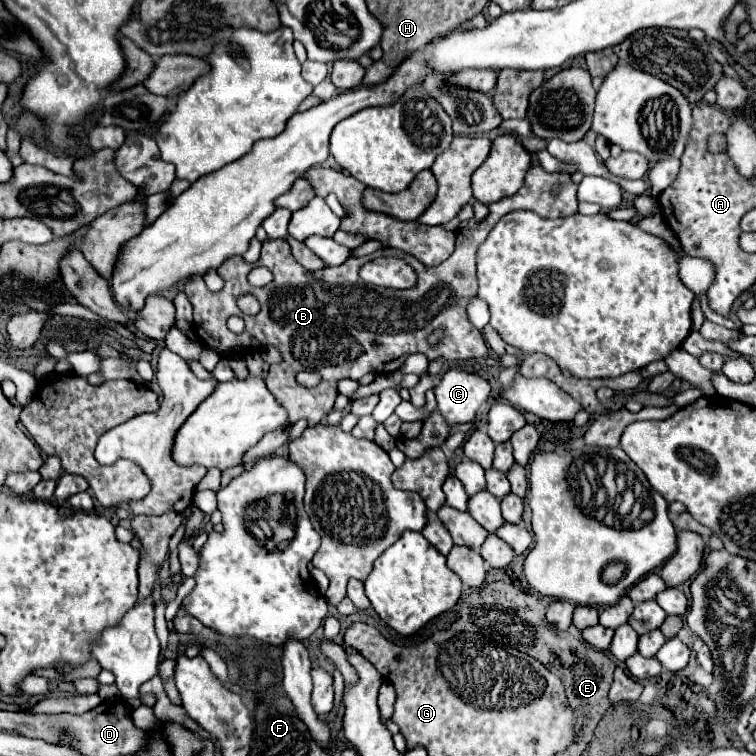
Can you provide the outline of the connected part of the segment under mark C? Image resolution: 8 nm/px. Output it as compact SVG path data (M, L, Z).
M450 369L434 387L438 411L448 425L468 423L476 417L478 407L490 395L490 383L480 375L462 369Z

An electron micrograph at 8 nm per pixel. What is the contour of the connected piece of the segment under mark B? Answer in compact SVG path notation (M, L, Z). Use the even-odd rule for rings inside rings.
M540 165L530 167L526 173L526 181L522 185L522 189L510 197L500 199L498 203L488 205L490 213L484 221L474 221L470 219L466 227L462 227L458 231L456 237L456 251L438 267L424 267L418 259L412 259L410 255L406 257L406 263L416 271L418 275L418 283L410 289L388 289L388 287L376 287L376 285L368 285L362 281L362 277L358 275L360 267L366 261L372 261L376 257L384 257L384 255L402 255L402 251L390 249L390 247L382 247L378 251L374 251L368 257L350 257L346 259L340 267L334 267L334 283L326 281L324 271L316 271L310 273L306 271L290 253L290 247L286 243L286 239L268 239L262 243L262 255L256 263L248 263L242 257L232 257L228 259L228 263L222 263L218 269L218 275L224 279L224 287L218 293L208 291L208 287L204 285L204 279L190 279L186 283L186 295L194 307L194 333L200 339L200 343L212 351L216 351L220 357L232 357L232 355L244 355L250 351L262 351L264 347L276 347L282 355L282 363L274 363L270 365L268 371L268 389L272 395L276 395L276 401L288 411L288 423L294 425L300 419L308 421L308 427L314 427L318 423L322 423L322 419L330 413L334 399L338 395L338 381L340 379L360 379L366 373L376 373L376 375L390 375L394 371L398 371L404 363L404 359L412 353L424 353L430 361L444 357L444 359L472 359L472 357L486 357L488 349L486 349L486 341L482 337L482 331L476 329L466 313L466 305L470 303L470 297L476 297L478 291L478 279L476 279L476 251L478 247L484 243L484 239L488 237L488 233L492 231L492 227L498 223L498 219L510 211L516 209L532 209L534 213L542 215L544 219L556 219L556 217L570 217L576 213L576 185L570 183L570 175L554 175L554 173L546 173ZM554 183L564 183L564 189L560 195L552 195L552 185ZM252 267L266 267L272 271L274 281L268 283L266 287L252 287L246 281L246 275ZM240 295L254 295L260 301L262 311L258 315L244 315L236 301ZM230 315L240 315L246 323L244 333L236 335L226 327L226 319ZM442 329L442 337L436 345L430 345L428 339L430 335ZM298 371L318 371L322 373L322 383L314 389L306 389L302 385L296 383L296 373Z

